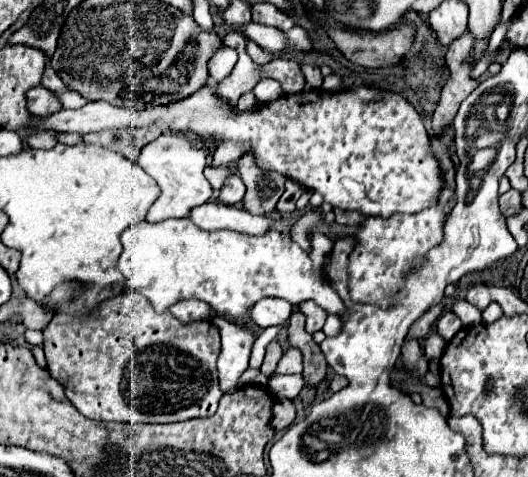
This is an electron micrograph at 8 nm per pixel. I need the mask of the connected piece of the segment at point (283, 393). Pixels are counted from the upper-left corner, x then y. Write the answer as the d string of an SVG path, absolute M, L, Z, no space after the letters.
M275 375L269 379L269 389L273 391L273 395L277 397L285 397L285 399L295 399L299 395L299 391L303 389L305 379L303 375Z

